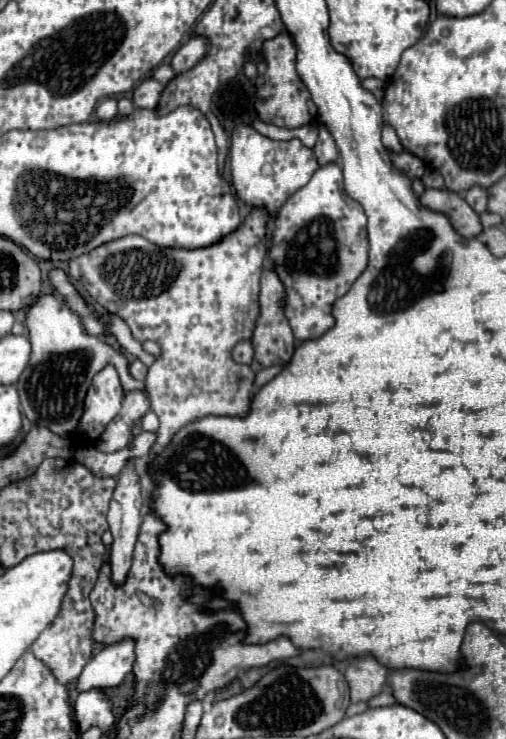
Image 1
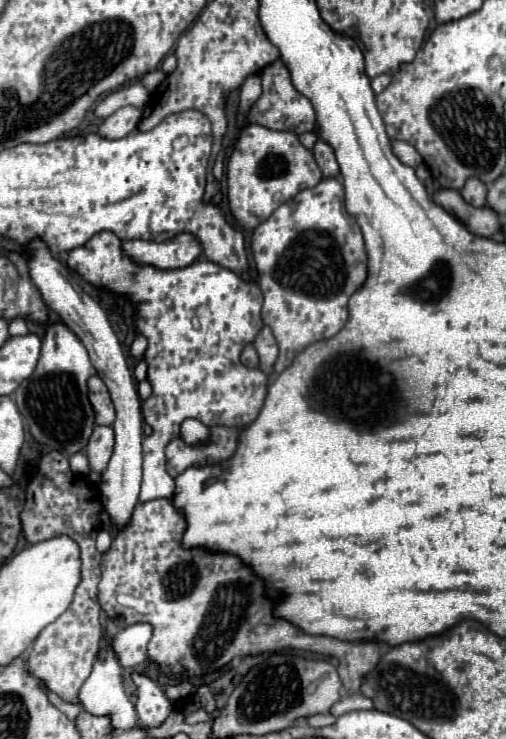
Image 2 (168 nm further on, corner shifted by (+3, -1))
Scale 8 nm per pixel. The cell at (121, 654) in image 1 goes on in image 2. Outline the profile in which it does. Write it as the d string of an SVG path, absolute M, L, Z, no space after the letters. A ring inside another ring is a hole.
M139 622L139 624L119 630L111 638L111 646L113 646L121 666L135 668L137 664L145 662L147 660L147 644L149 644L151 636L153 636L153 626L149 626L147 622Z

